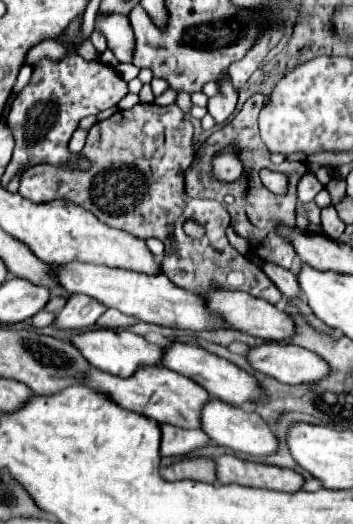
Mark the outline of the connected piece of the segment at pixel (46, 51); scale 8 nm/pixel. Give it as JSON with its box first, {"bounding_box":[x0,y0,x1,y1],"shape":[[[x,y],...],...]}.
{"bounding_box":[27,41,75,63],"shape":[[[43,41],[39,43],[37,47],[33,47],[27,55],[27,63],[35,63],[43,57],[49,57],[49,59],[63,59],[69,51],[75,51],[73,45],[63,45],[59,41]]]}

